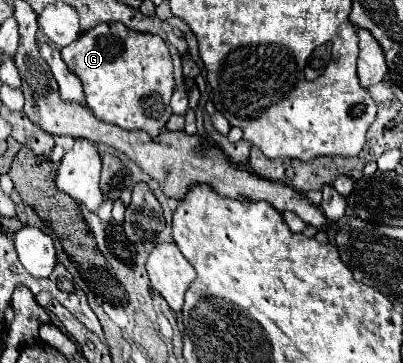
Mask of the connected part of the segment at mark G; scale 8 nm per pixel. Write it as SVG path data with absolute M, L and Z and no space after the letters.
M100 23L94 29L82 33L74 43L62 49L62 61L68 69L78 75L84 85L84 95L90 105L90 111L108 123L114 123L122 129L140 129L146 131L150 137L156 137L166 121L172 115L170 97L174 91L174 77L172 77L172 59L168 53L166 43L162 37L152 33L136 33L126 29L122 23Z

